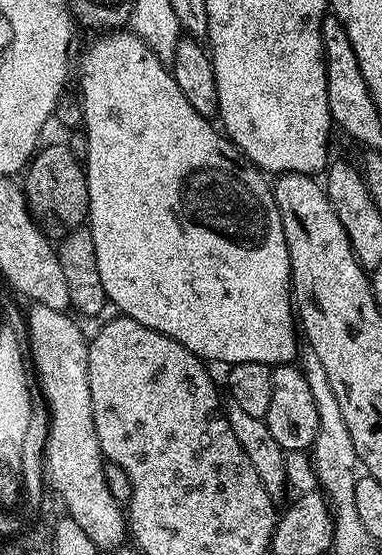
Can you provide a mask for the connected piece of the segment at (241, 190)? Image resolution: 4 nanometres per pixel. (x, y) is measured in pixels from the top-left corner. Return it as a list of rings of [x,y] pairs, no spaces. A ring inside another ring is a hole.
[[[109,31],[98,37],[101,38],[81,57],[79,104],[85,113],[83,128],[89,135],[87,227],[95,239],[95,259],[99,263],[99,279],[103,279],[106,298],[112,304],[114,301],[124,316],[175,339],[206,363],[226,361],[229,367],[239,363],[263,363],[272,367],[296,362],[299,357],[299,325],[291,300],[291,259],[287,239],[283,235],[283,219],[279,219],[279,207],[266,174],[252,165],[210,118],[199,115],[199,111],[187,103],[183,91],[179,91],[179,83],[175,83],[170,66],[164,65],[143,39],[131,31]]]

